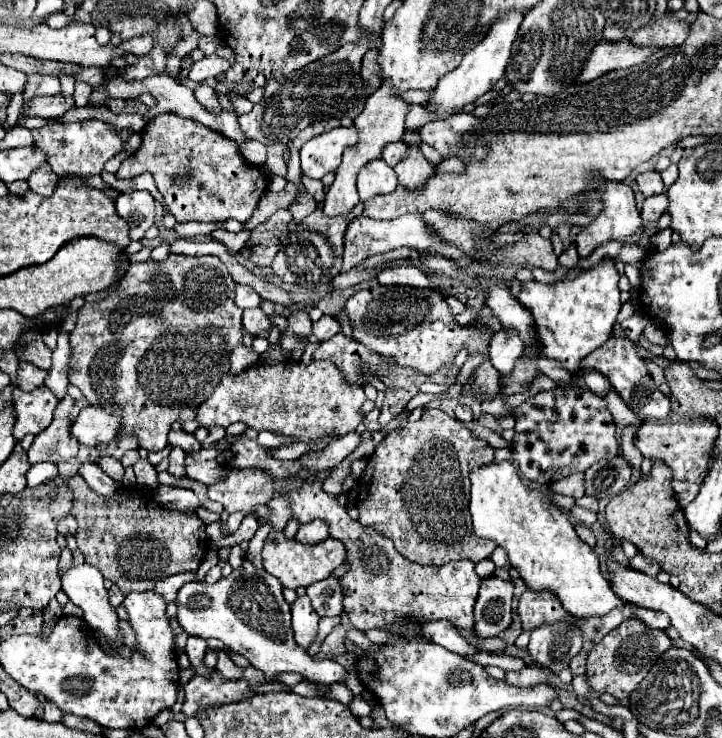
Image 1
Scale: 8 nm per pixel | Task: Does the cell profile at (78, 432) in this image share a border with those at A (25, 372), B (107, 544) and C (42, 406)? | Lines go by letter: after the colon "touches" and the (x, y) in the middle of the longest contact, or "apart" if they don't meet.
A: apart
B: apart
C: apart

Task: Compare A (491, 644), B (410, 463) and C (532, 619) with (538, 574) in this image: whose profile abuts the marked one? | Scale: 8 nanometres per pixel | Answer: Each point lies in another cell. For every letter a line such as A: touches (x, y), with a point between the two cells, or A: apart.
A: apart
B: touches (468, 506)
C: touches (553, 594)

